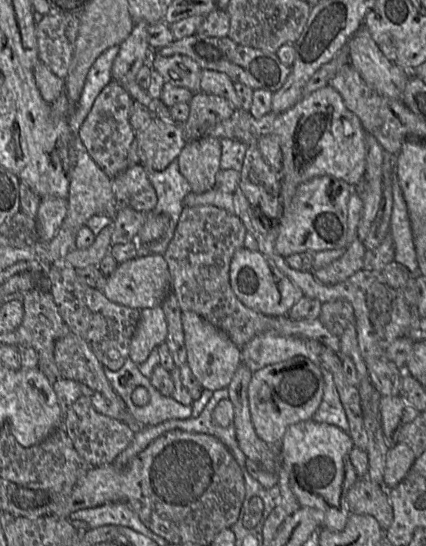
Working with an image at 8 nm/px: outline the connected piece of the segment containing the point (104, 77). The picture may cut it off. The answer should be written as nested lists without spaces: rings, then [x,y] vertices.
[[[120,45],[105,50],[91,66],[79,101],[68,118],[73,137],[79,137],[79,129],[88,116],[95,99],[102,89],[113,80],[111,70],[119,50]]]

